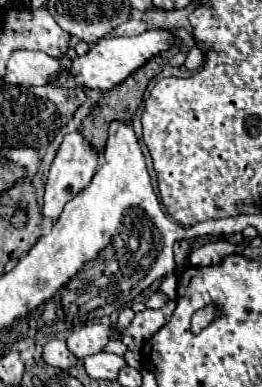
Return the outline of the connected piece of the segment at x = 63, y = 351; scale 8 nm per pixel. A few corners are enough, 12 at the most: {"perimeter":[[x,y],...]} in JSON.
{"perimeter":[[66,341],[44,345],[44,361],[64,371],[78,365]]}

